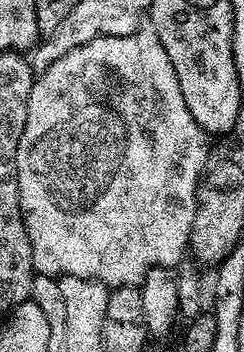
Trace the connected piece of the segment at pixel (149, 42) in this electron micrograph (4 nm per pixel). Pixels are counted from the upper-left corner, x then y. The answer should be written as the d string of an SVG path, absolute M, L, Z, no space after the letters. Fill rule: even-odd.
M140 25L132 33L127 35L101 35L60 57L60 61L52 61L48 69L42 71L34 80L32 93L28 97L28 121L24 121L24 133L20 133L20 141L16 149L16 173L20 185L20 205L22 214L26 216L26 228L28 229L28 241L32 241L32 261L34 270L40 275L53 275L61 277L71 275L72 277L84 277L94 279L98 283L105 283L107 287L138 287L144 281L144 277L153 267L177 268L177 263L187 257L190 246L190 230L193 227L193 217L198 211L198 182L202 176L202 170L206 164L206 158L212 146L206 131L196 125L196 117L188 113L188 105L184 105L184 93L180 93L180 81L176 81L176 73L172 69L172 61L168 61L168 53L164 53L164 45L160 45L160 37L156 37L154 28L149 25Z

